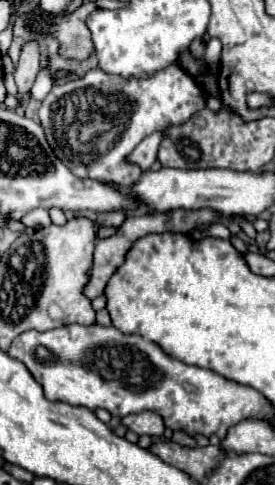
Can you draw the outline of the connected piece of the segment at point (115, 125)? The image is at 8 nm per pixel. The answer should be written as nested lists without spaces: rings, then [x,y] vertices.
[[[178,64],[168,66],[164,72],[154,74],[152,78],[132,78],[124,80],[120,76],[110,76],[98,68],[90,70],[84,78],[74,78],[64,84],[52,86],[50,94],[42,100],[40,108],[40,122],[46,132],[46,140],[50,148],[54,150],[56,158],[72,170],[78,178],[92,178],[104,184],[114,184],[114,186],[130,186],[136,182],[142,174],[140,166],[128,162],[126,158],[130,152],[152,132],[156,130],[166,130],[168,126],[180,126],[188,122],[196,112],[200,112],[206,106],[202,90],[194,82],[192,76],[188,76]]]

